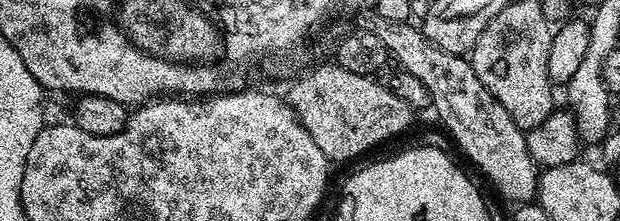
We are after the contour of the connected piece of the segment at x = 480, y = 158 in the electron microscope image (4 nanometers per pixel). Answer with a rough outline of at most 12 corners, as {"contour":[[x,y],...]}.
{"contour":[[377,20],[449,135],[511,203],[538,193],[525,130],[412,23]]}

